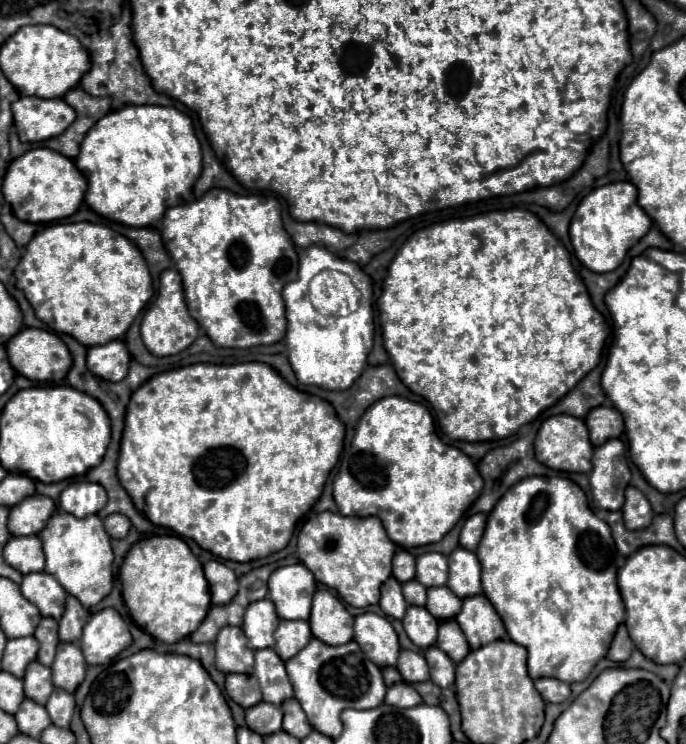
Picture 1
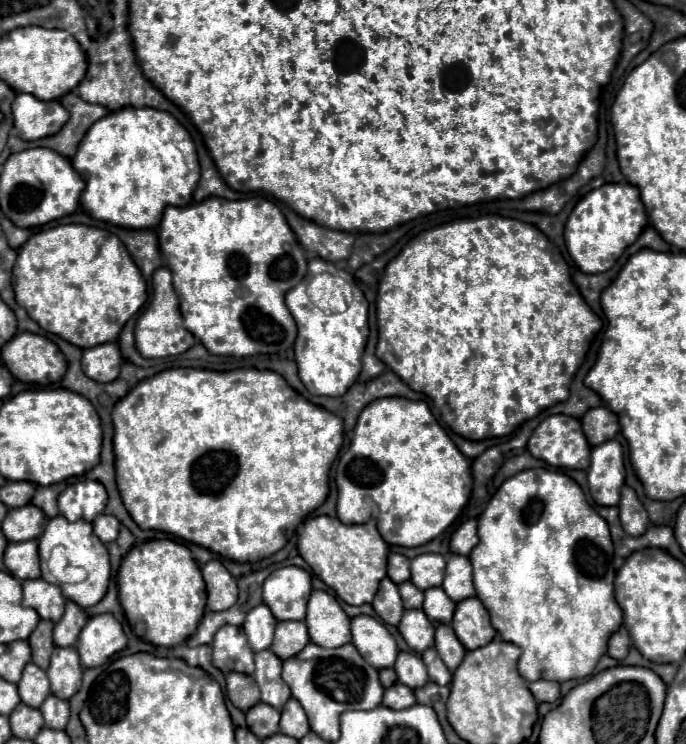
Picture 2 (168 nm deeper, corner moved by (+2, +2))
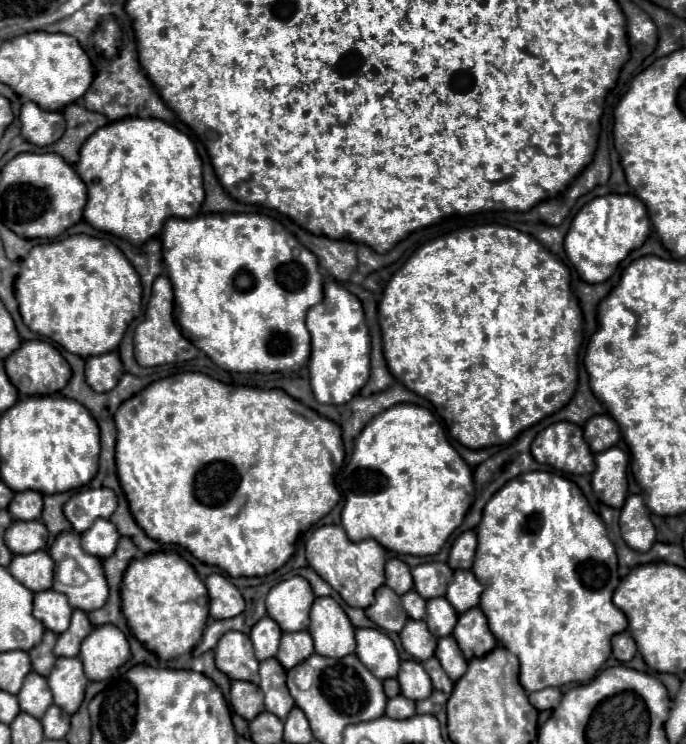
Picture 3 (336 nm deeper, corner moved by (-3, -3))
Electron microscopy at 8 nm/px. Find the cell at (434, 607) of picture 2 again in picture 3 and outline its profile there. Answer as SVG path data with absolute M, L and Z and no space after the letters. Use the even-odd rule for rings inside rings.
M445 598L427 600L427 626L433 636L449 636L457 624L457 612Z

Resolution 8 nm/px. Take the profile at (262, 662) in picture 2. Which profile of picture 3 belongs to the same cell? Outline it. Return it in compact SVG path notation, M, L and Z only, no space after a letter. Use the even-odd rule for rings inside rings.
M269 658L259 664L259 676L259 686L265 694L265 710L273 712L279 720L285 720L295 706L285 684L285 668L275 658Z

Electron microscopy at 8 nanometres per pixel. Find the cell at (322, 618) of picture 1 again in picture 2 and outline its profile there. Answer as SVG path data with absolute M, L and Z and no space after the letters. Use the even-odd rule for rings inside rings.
M312 591L308 599L306 627L312 643L320 647L342 647L352 641L350 617L336 597L326 591Z

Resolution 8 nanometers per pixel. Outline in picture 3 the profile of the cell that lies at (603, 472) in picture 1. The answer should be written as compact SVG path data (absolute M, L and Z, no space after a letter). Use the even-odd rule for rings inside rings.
M609 448L605 452L595 454L595 468L591 477L591 485L595 496L605 502L611 508L621 508L621 504L625 504L625 496L628 495L627 471L629 466L629 458L621 448Z

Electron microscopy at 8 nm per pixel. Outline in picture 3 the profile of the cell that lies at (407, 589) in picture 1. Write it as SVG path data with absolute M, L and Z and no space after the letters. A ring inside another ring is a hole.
M409 590L405 596L401 596L401 606L409 614L409 618L413 618L413 620L425 618L425 604L427 602L415 590Z

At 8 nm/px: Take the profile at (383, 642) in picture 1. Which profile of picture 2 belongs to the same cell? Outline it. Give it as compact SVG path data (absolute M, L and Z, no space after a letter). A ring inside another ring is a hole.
M358 615L352 619L352 643L376 669L392 667L396 661L398 647L394 637L384 623L370 615Z

